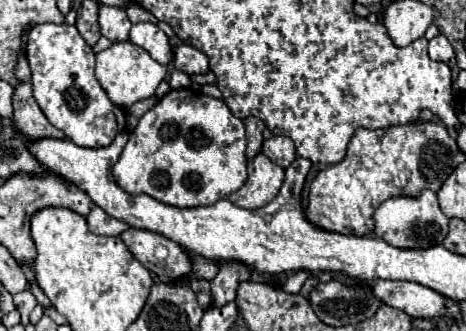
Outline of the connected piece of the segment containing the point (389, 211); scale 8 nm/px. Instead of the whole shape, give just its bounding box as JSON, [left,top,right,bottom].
[373,190,449,248]

